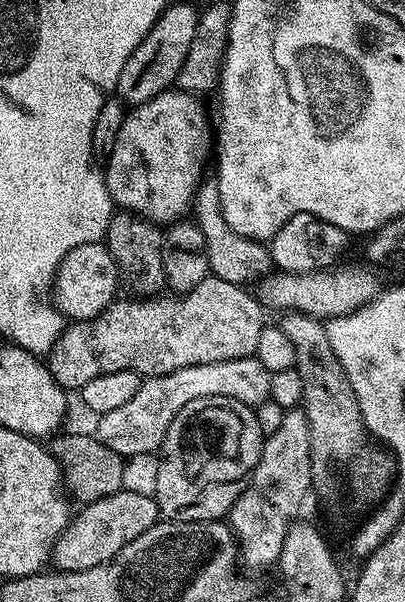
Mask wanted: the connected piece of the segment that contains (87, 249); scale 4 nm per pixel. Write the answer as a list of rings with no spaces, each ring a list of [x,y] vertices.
[[[93,241],[78,245],[58,265],[52,286],[52,304],[63,318],[87,321],[100,315],[119,296],[119,269],[105,244]]]

